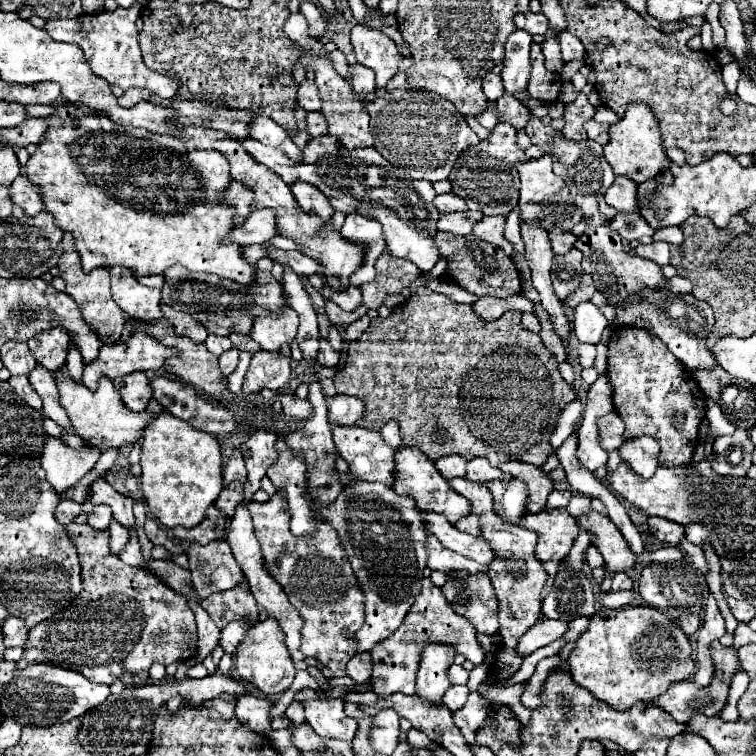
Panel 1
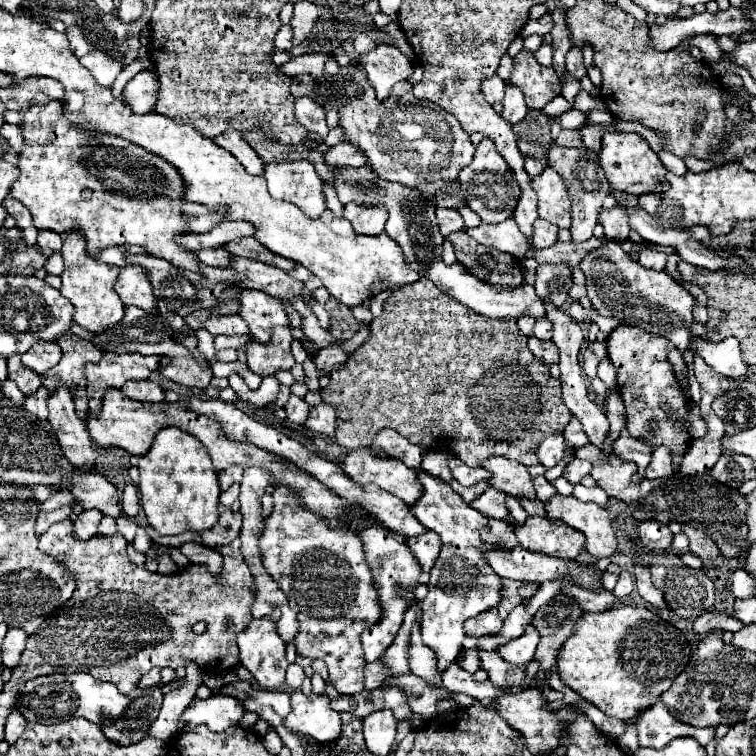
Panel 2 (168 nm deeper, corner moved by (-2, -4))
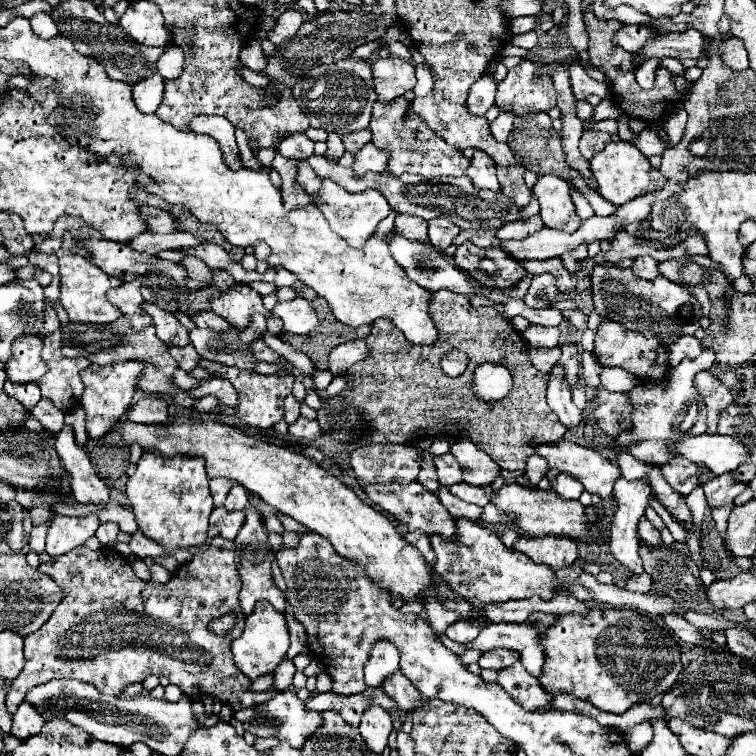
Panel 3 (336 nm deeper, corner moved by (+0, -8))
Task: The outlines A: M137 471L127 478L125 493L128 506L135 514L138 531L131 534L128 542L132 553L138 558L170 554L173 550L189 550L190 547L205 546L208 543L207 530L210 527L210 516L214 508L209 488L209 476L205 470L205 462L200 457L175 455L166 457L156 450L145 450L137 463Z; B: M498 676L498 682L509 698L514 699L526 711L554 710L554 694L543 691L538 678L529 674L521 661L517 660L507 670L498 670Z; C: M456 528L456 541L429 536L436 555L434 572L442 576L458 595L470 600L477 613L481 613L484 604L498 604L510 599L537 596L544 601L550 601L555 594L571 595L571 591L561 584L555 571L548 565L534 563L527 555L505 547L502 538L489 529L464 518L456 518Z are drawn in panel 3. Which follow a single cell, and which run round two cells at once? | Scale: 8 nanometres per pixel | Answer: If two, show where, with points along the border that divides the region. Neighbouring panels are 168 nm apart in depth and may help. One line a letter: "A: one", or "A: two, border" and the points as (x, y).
A: two, border (138, 531), (156, 541), (166, 553)
B: one
C: one

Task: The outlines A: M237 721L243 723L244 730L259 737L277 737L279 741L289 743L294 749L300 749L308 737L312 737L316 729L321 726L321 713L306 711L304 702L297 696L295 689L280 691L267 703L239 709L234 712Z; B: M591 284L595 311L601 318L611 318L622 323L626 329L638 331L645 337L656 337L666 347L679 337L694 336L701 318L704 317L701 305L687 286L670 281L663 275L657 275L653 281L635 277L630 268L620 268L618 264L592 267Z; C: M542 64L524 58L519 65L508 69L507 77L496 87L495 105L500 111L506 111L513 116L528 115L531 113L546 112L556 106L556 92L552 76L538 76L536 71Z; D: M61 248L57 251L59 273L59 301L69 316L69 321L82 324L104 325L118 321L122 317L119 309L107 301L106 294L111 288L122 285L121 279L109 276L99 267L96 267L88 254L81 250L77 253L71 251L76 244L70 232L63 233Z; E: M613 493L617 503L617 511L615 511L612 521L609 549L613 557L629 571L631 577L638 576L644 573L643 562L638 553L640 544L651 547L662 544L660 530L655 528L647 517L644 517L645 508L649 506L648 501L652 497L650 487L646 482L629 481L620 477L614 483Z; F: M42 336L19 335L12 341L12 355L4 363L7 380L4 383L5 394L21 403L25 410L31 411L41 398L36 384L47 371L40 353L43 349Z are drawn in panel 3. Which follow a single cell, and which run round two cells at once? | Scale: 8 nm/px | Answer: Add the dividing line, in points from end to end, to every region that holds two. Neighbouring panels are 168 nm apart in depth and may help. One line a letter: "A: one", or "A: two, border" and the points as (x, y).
A: one
B: one
C: one
D: one
E: two, border (643, 516), (635, 525), (640, 543)
F: two, border (7, 380), (18, 383), (35, 382)

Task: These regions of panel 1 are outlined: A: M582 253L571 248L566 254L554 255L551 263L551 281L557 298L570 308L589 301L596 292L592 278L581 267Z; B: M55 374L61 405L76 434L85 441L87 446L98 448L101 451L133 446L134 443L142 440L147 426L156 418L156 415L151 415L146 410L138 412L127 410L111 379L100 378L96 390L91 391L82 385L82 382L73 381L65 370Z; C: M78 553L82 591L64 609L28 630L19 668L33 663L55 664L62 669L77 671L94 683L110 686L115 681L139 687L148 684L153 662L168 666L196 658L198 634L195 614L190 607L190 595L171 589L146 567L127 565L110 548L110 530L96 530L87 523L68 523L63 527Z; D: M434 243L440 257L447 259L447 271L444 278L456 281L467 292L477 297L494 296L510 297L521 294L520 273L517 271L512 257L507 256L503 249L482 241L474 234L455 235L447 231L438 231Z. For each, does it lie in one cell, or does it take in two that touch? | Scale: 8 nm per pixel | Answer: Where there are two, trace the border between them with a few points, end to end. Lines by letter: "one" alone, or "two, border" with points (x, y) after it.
A: two, border (583, 273), (578, 287), (564, 301)
B: one
C: one
D: one

